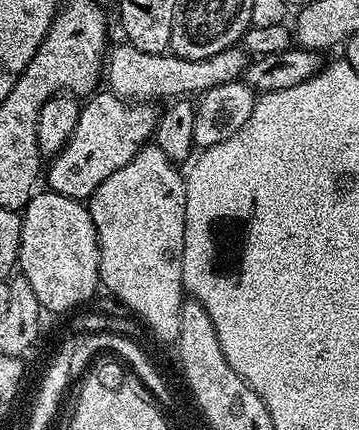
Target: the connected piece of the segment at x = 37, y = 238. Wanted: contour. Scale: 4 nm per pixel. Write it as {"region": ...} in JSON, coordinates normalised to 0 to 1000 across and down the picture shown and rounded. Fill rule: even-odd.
{"region":[[[109,442],[61,486],[58,509],[47,623],[81,656],[92,684],[103,684],[103,702],[123,728],[195,728],[231,712],[217,707],[237,705],[265,677],[279,677],[276,556],[251,481],[234,467]]]}

